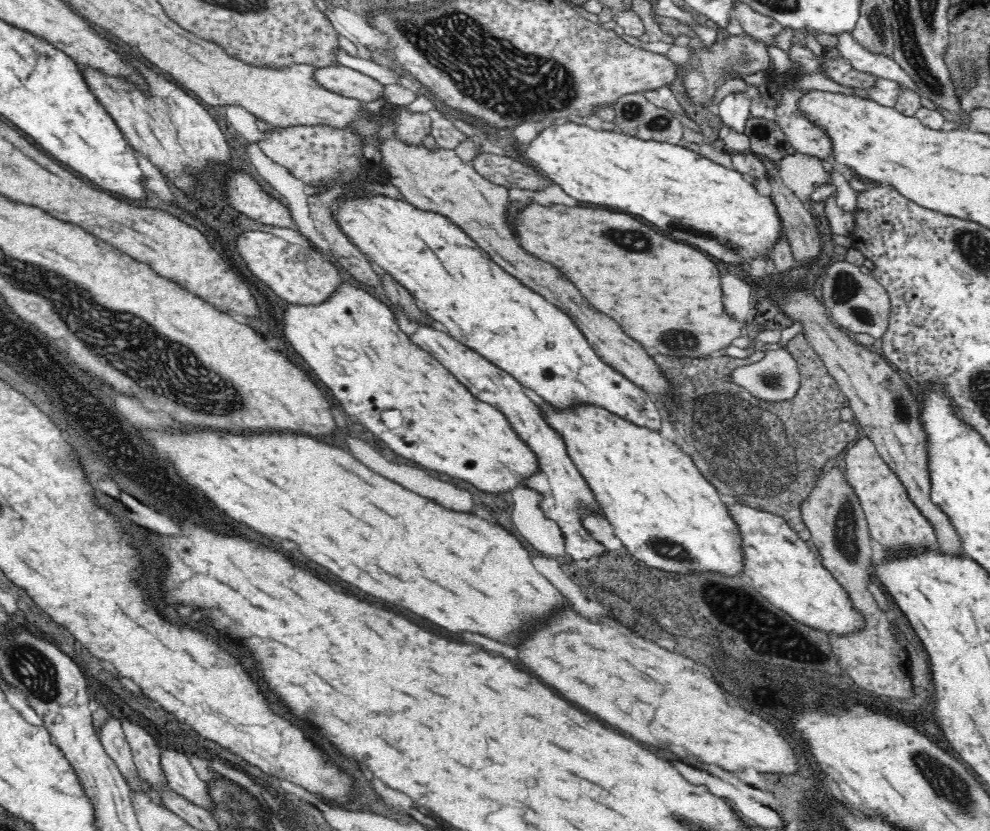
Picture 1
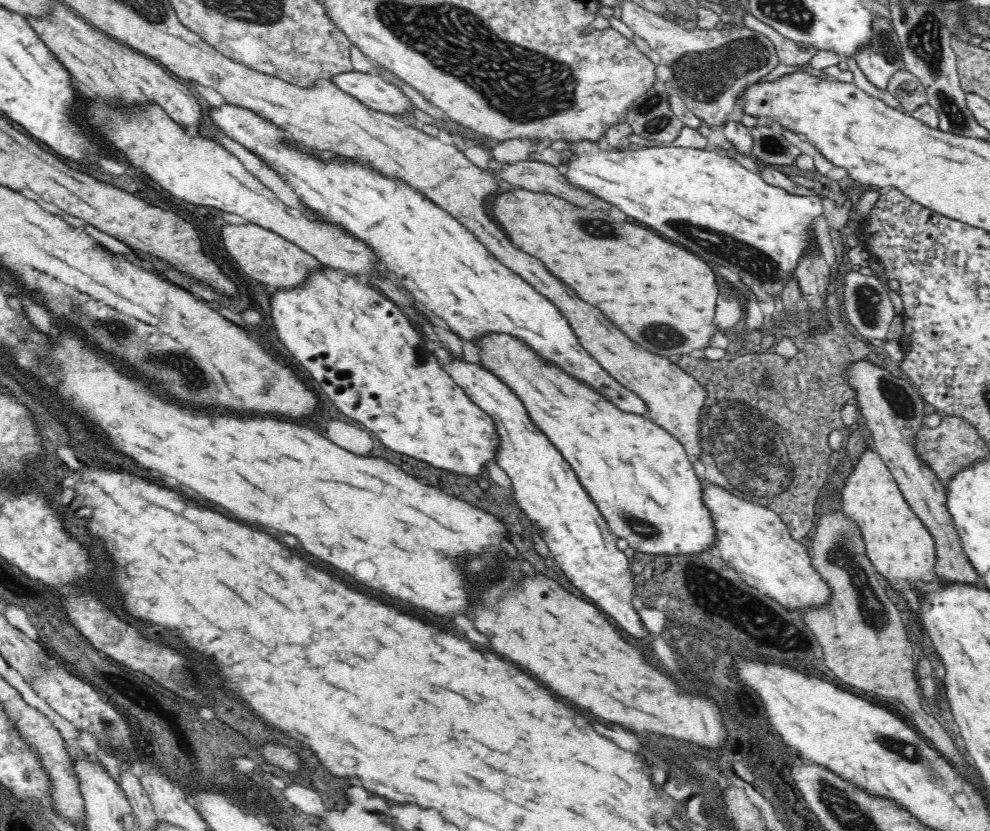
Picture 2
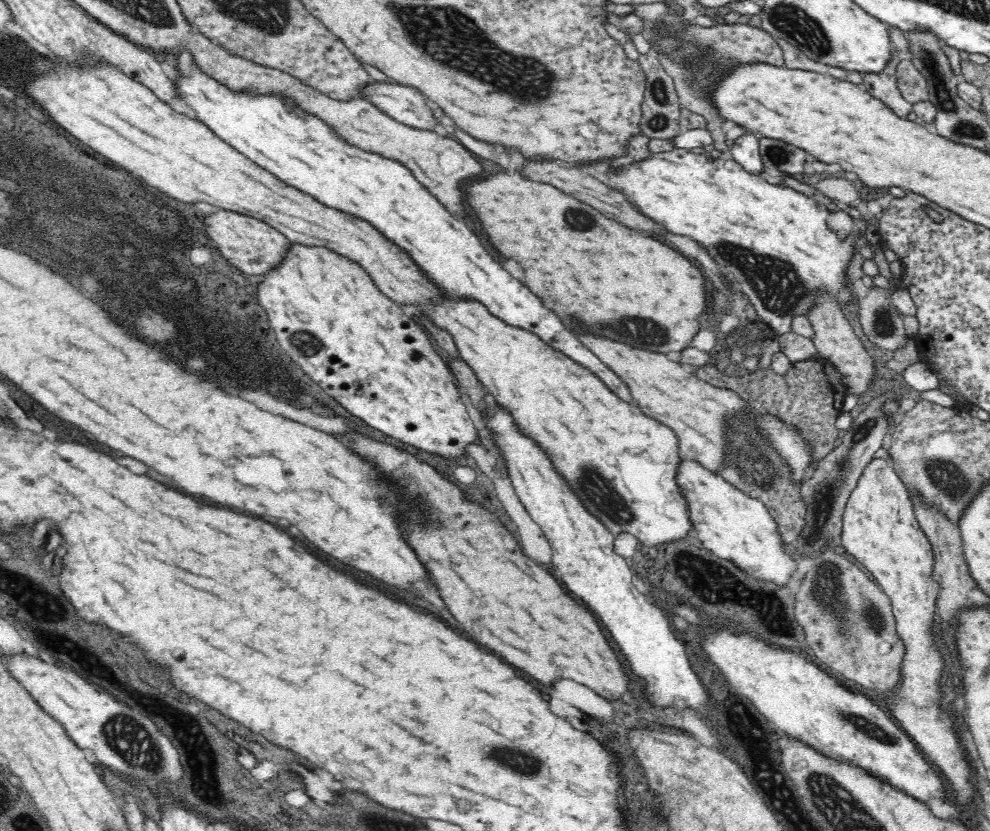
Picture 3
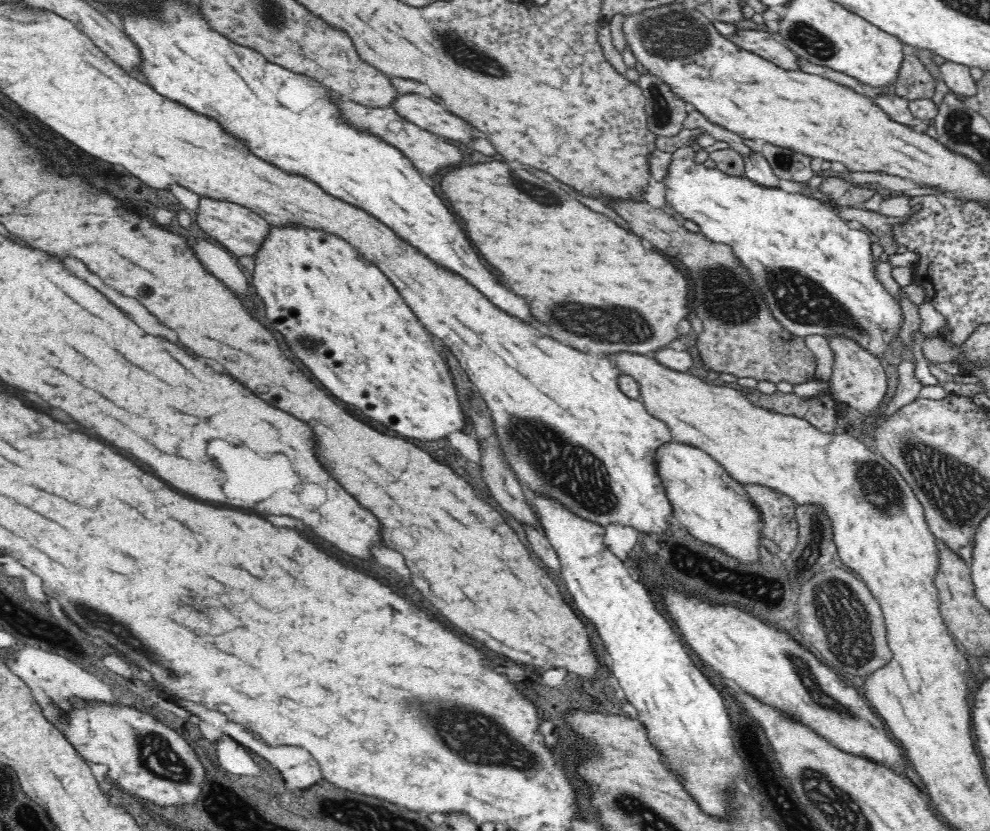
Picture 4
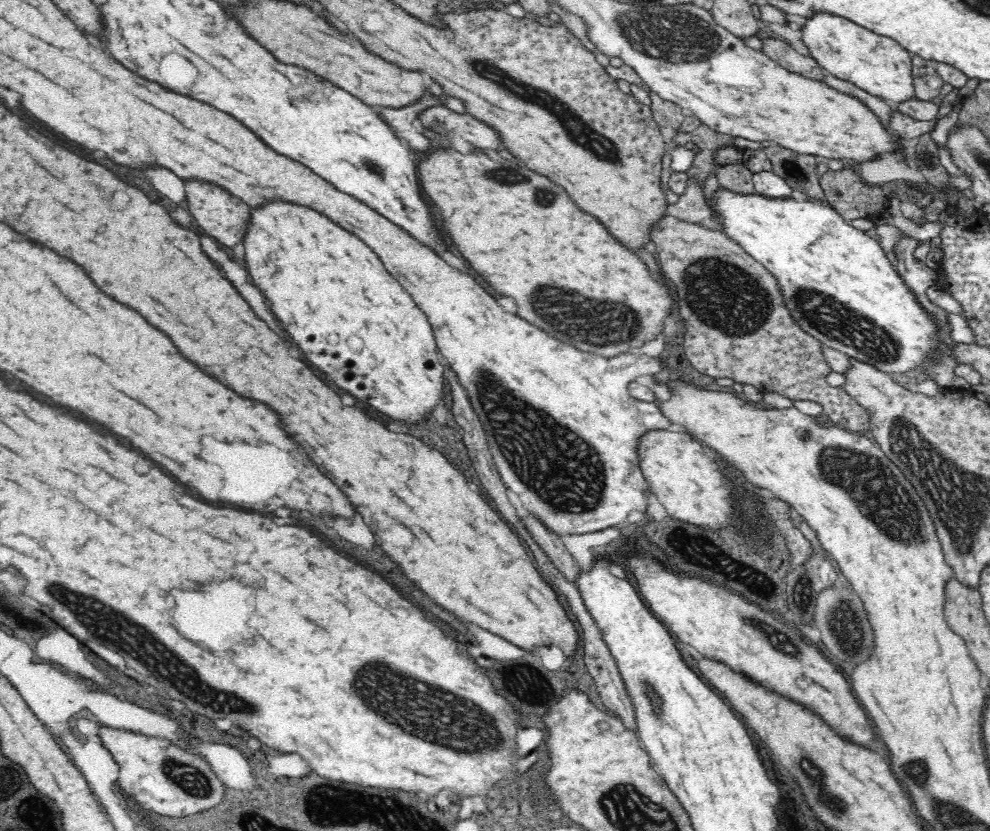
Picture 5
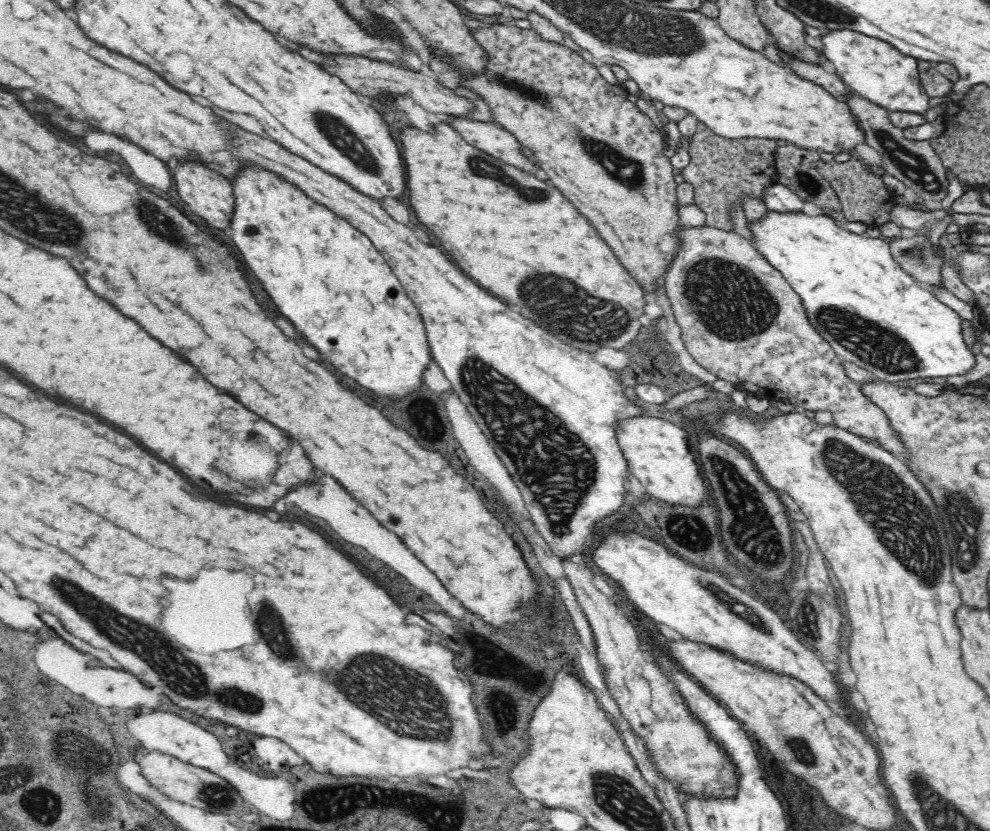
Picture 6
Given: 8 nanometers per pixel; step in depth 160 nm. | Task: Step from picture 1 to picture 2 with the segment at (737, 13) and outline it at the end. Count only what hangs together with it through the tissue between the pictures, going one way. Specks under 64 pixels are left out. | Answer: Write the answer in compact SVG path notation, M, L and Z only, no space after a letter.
M751 13L744 14L743 22L746 27L757 30L772 40L778 53L779 63L784 64L784 66L800 66L800 64L806 64L810 60L811 51L802 52L800 45L782 37L771 26L760 22Z

